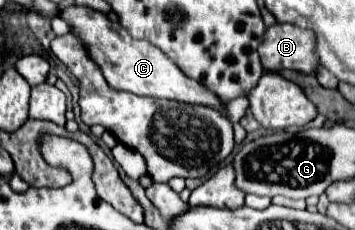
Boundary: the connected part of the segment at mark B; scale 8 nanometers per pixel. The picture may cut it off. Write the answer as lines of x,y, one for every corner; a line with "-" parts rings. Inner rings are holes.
274,24
266,28
260,60
266,72
296,70
314,76
318,70
316,36
294,24

